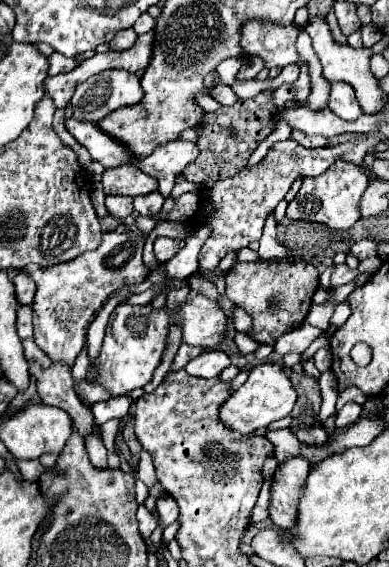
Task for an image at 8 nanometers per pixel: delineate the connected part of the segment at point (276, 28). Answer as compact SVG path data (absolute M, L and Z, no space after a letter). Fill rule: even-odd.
M248 19L240 27L240 45L242 45L246 55L260 57L264 61L266 69L272 69L272 67L280 67L282 69L282 67L286 67L290 63L296 63L300 67L300 75L298 75L293 87L296 91L297 101L304 101L308 97L308 93L310 93L310 73L308 73L308 63L298 55L298 51L294 47L296 33L298 33L298 27L294 27L294 25L276 25L272 21Z

